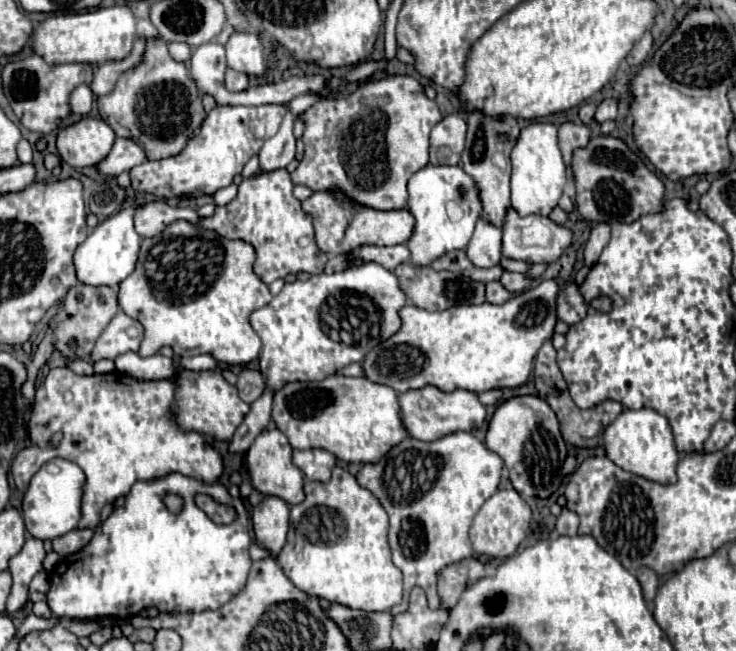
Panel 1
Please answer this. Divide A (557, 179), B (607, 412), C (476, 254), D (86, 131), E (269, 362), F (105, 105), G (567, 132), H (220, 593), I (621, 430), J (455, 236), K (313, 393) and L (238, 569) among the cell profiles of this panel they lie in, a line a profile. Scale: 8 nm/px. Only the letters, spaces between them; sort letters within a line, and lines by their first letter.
A
B
C
D
E
F
G
H L
I
J
K

